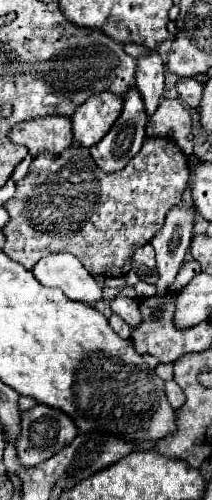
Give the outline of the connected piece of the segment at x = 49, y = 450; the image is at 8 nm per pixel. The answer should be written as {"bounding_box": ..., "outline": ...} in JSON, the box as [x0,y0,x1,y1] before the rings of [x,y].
{"bounding_box":[16,405,78,467],"outline":[[[34,405],[20,413],[20,435],[16,439],[18,459],[24,467],[36,467],[56,455],[76,435],[78,429],[62,415],[62,411]]]}

